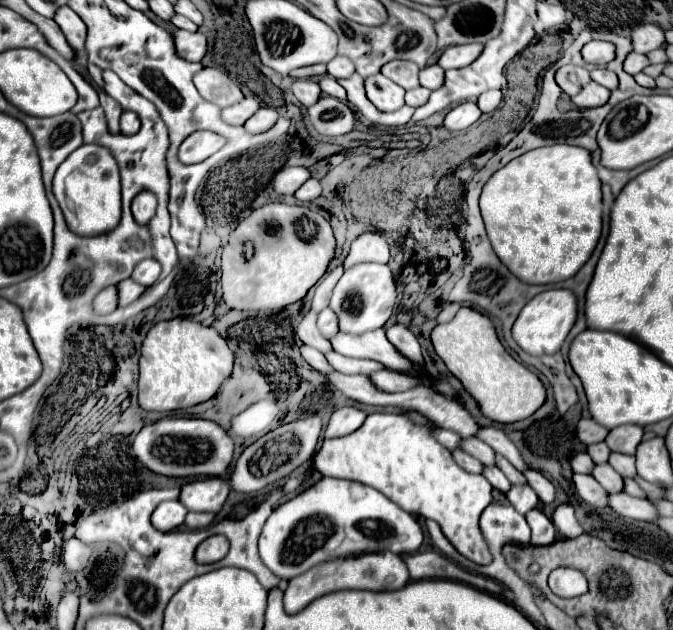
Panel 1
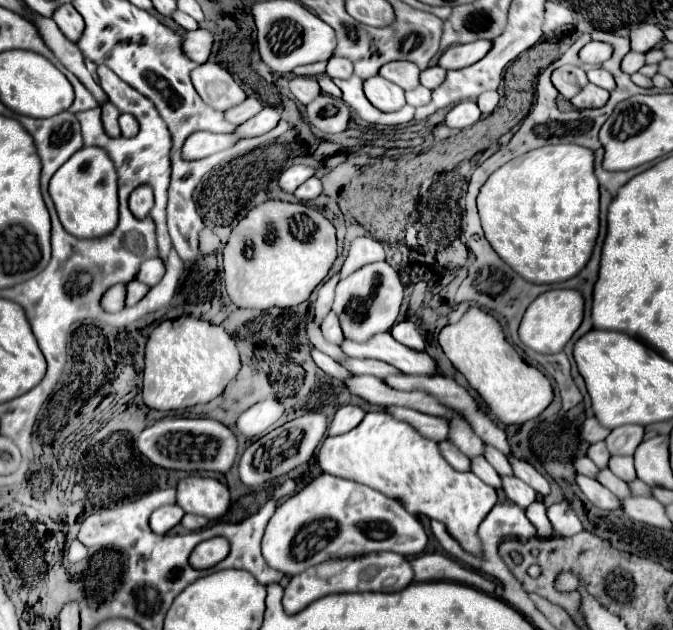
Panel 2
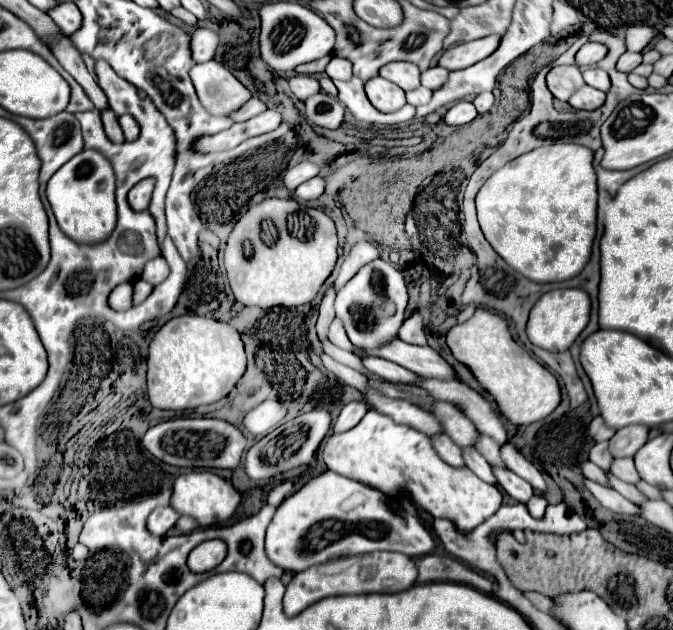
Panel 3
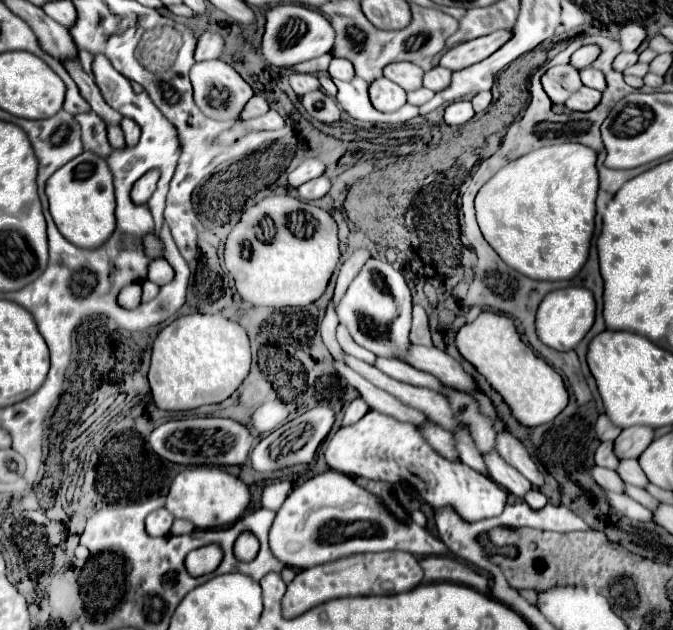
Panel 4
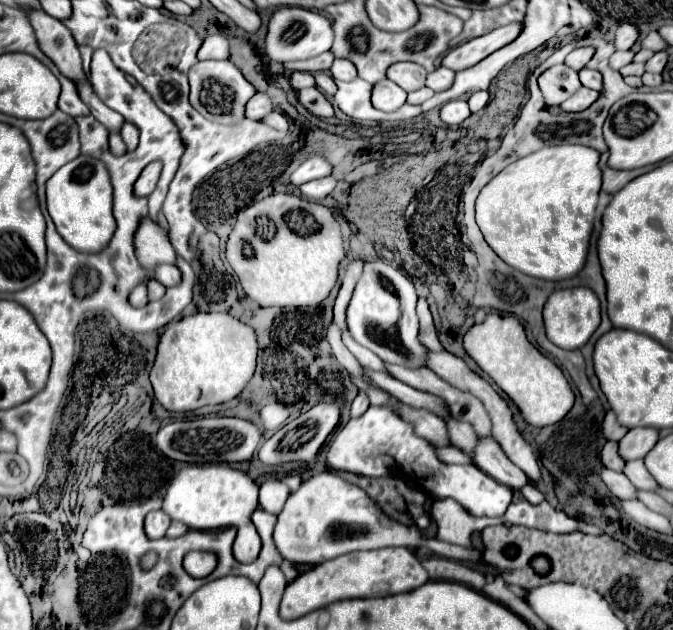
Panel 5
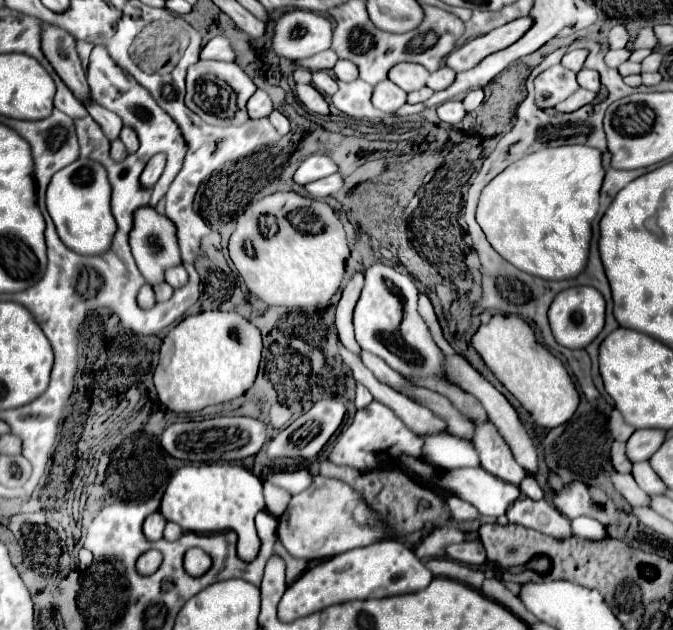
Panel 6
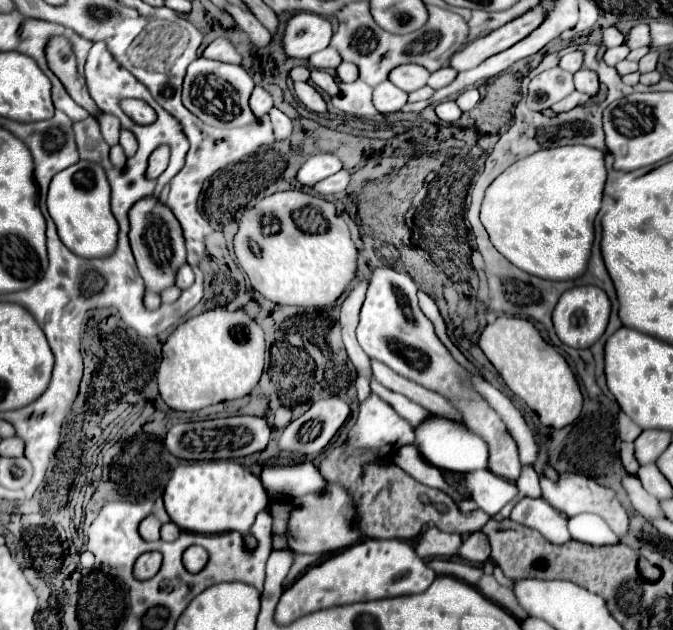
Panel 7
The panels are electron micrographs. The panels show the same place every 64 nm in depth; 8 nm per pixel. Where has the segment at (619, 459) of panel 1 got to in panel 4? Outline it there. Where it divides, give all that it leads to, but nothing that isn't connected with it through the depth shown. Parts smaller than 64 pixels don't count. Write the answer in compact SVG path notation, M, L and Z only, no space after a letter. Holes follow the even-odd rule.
M620 460L618 474L622 476L622 480L624 480L626 484L632 484L632 486L646 488L646 486L650 484L650 482L648 482L648 476L644 476L638 460Z

